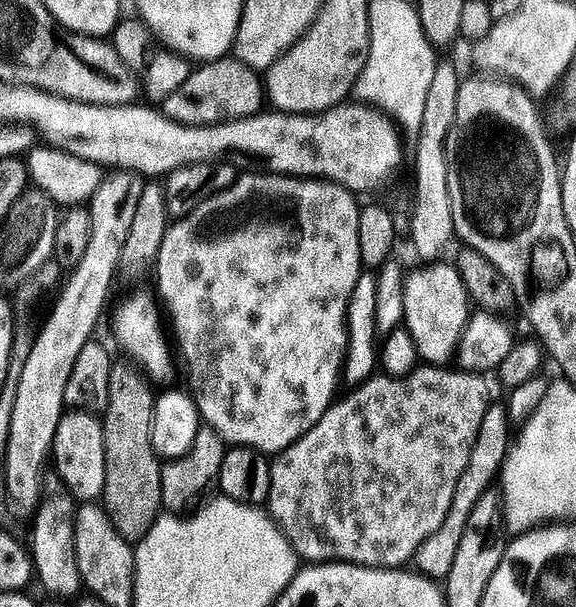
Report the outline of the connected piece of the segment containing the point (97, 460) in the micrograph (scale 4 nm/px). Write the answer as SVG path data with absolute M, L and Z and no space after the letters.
M66 411L59 422L59 430L55 430L55 442L51 453L51 462L55 467L55 475L65 484L65 489L78 502L97 502L105 495L107 482L107 458L105 457L105 425L91 412Z

